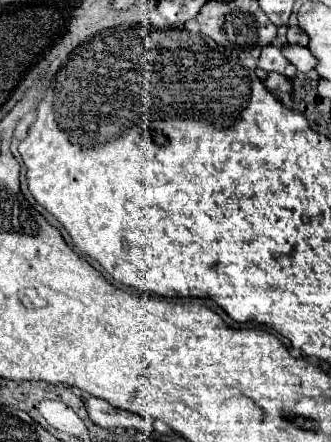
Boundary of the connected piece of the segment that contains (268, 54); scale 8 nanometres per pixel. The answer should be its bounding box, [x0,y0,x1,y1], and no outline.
[256,45,288,75]

